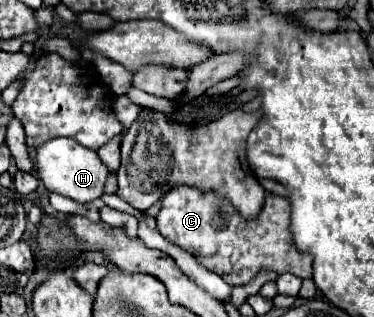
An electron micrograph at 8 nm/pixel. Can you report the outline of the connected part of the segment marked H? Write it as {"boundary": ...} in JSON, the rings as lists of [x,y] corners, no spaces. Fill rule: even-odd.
{"boundary":[[[54,138],[52,142],[42,144],[36,152],[36,170],[38,178],[50,192],[58,192],[80,204],[100,198],[104,194],[104,184],[110,174],[94,150],[80,146],[72,138]]]}

